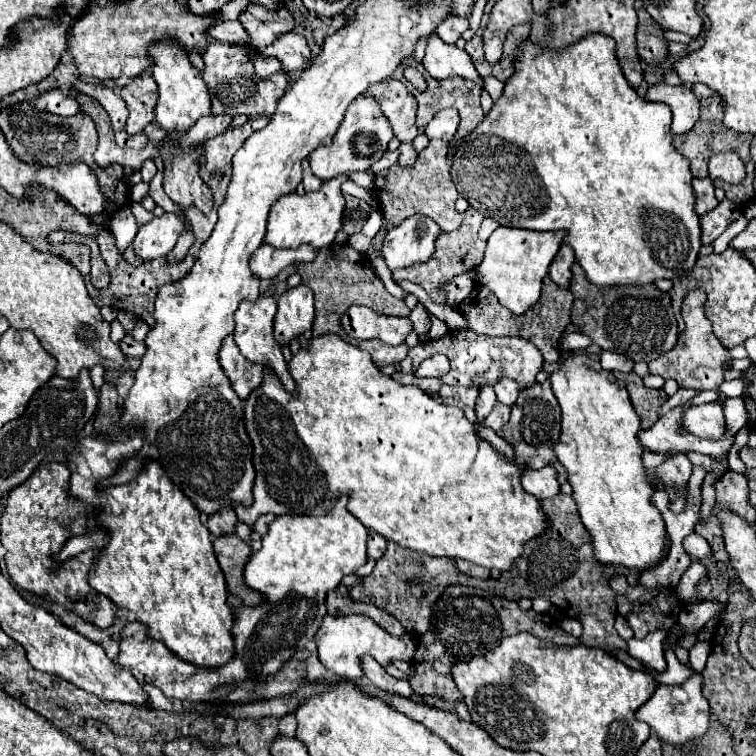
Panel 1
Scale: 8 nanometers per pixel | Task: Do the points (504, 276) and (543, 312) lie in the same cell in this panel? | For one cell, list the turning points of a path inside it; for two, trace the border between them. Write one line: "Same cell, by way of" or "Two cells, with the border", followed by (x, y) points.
Two cells, with the border (478, 282), (489, 288), (505, 308), (511, 310), (513, 314), (521, 315), (527, 312), (532, 305), (538, 303), (542, 283), (546, 277)

